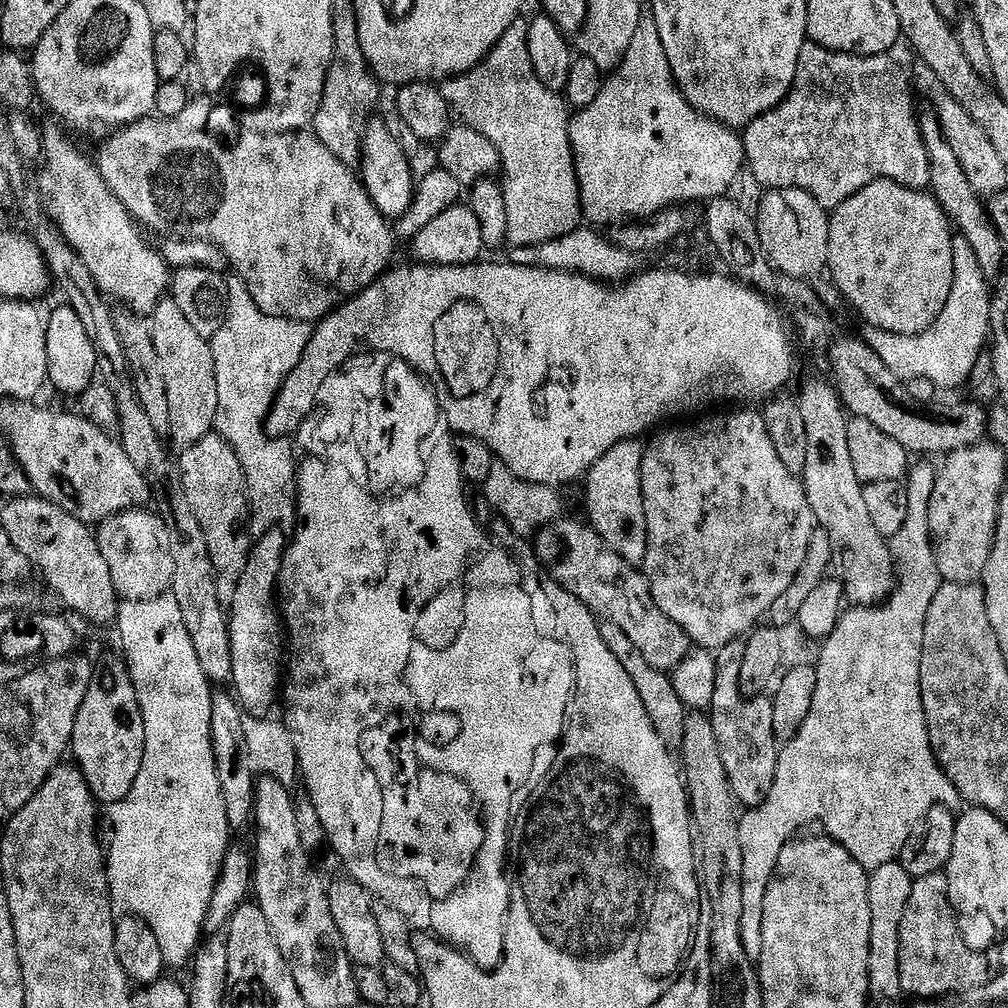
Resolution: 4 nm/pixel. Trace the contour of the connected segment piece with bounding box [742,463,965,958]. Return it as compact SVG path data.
M928 464L911 465L906 477L906 520L898 529L898 534L890 537L890 547L892 549L892 561L896 567L896 586L892 589L891 596L882 604L875 606L852 606L841 615L840 621L834 626L830 635L825 636L820 648L820 661L815 661L817 670L817 686L814 689L813 702L810 705L810 714L807 715L801 729L794 735L794 738L785 743L780 750L778 758L778 770L774 774L774 786L770 794L766 794L766 802L762 802L757 808L751 809L746 816L746 903L742 910L742 938L745 946L748 947L748 955L759 957L762 950L762 938L760 937L760 919L762 918L762 906L766 898L768 884L772 880L772 872L778 866L778 854L782 854L785 844L797 835L799 828L804 828L807 824L820 823L825 833L831 836L850 854L856 861L866 869L874 869L878 866L899 861L900 851L908 844L908 839L921 827L922 821L934 805L941 804L953 810L960 810L965 807L964 800L958 794L954 782L946 778L946 774L938 766L938 762L932 753L930 746L930 734L926 726L926 714L922 710L922 694L920 693L920 667L922 666L922 646L924 645L924 635L926 634L926 614L930 610L930 602L934 602L941 595L940 571L938 562L934 558L932 549L932 539L930 538L930 494L936 481L937 469L931 468Z

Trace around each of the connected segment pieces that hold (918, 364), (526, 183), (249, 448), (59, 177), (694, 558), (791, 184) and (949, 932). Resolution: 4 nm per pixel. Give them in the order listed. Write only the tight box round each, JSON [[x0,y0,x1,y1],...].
[[862,234,991,390],[439,18,581,249],[210,275,313,537],[38,131,170,313],[642,411,818,650],[742,42,930,210],[900,872,994,1001]]

